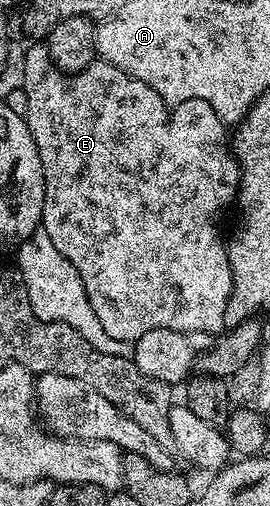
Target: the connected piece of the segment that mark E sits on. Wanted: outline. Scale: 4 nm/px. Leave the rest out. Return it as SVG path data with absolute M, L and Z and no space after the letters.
M37 40L29 45L33 46L25 50L21 74L25 77L23 87L27 94L27 114L24 119L39 148L39 160L45 173L45 199L40 229L45 230L47 236L51 236L55 248L59 248L59 252L63 252L63 256L67 256L67 260L71 260L71 264L79 272L83 288L87 292L87 300L91 300L91 308L95 308L95 316L99 316L99 324L103 324L107 336L115 336L115 340L123 340L130 344L137 342L139 336L143 336L143 332L151 332L151 328L220 335L226 329L225 313L229 310L229 298L234 297L234 292L229 247L226 239L221 239L221 226L217 221L228 206L234 205L237 190L241 187L241 165L233 155L226 123L222 122L215 108L207 104L207 100L192 98L171 108L159 96L159 92L155 92L155 88L115 68L115 64L98 60L83 68L83 72L64 74L51 60L49 47L44 41Z

